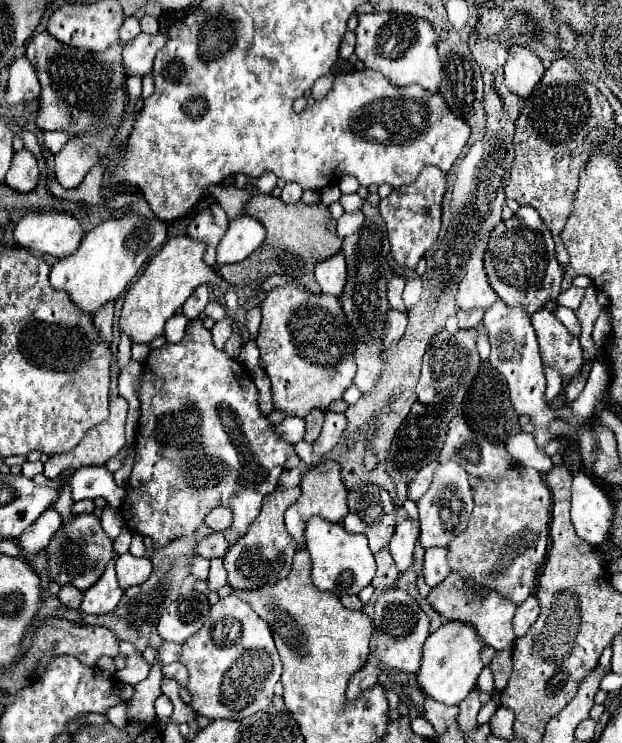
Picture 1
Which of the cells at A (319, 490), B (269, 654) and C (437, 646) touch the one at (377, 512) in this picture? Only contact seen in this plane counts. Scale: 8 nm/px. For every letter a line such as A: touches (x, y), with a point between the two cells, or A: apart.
A: touches (347, 508)
B: apart
C: apart

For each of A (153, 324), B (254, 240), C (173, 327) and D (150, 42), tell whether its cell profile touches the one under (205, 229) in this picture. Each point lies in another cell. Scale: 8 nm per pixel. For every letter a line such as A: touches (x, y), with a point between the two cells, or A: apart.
A: touches (204, 251)
B: touches (220, 241)
C: apart
D: apart

